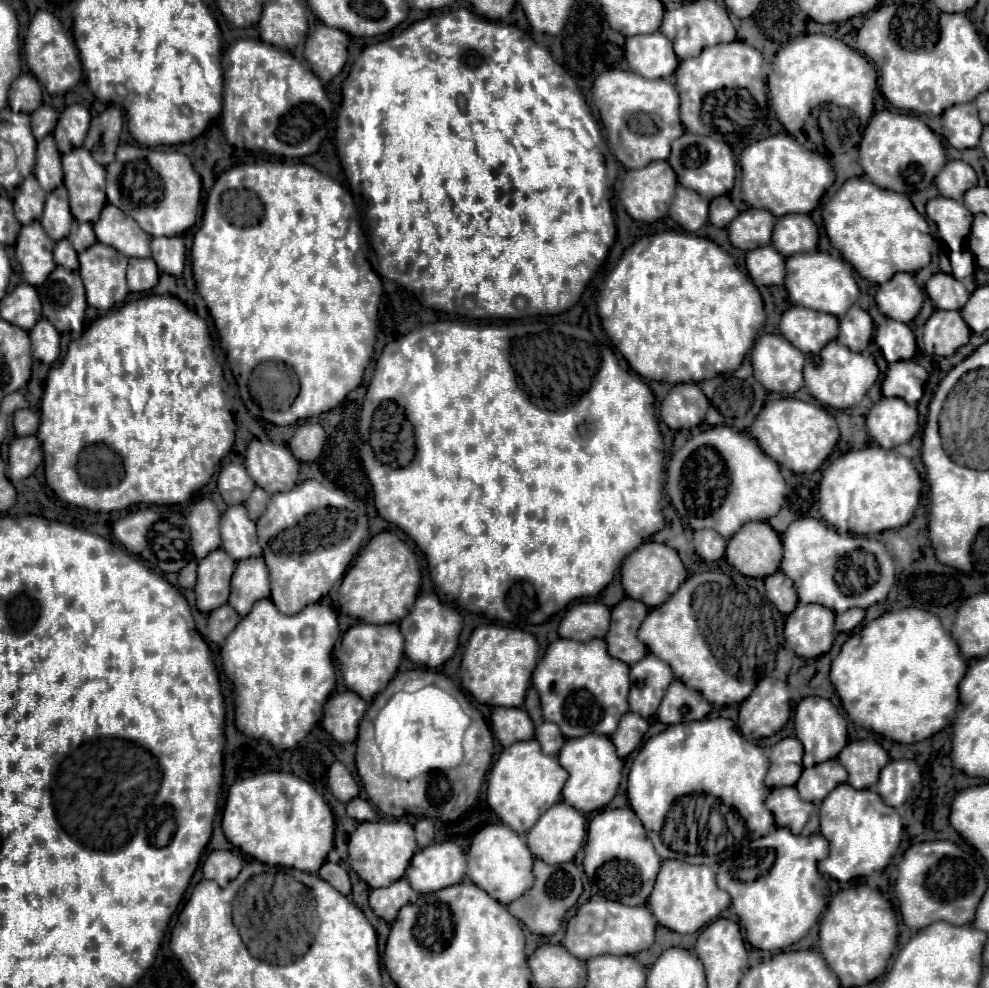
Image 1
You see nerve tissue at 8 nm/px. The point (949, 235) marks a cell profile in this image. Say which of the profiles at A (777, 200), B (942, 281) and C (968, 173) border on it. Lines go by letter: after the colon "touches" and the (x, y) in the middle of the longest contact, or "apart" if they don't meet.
A: apart
B: apart
C: touches (949, 197)

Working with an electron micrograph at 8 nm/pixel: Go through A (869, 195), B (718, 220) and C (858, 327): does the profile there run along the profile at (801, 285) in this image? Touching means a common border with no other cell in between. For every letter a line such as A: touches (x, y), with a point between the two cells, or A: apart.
A: touches (845, 260)
B: apart
C: touches (847, 311)

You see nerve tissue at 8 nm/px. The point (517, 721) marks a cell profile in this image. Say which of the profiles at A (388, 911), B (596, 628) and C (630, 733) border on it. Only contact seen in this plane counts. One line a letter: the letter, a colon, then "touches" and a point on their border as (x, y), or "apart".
A: apart
B: apart
C: apart

